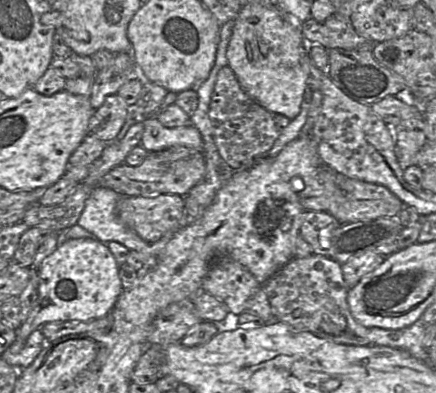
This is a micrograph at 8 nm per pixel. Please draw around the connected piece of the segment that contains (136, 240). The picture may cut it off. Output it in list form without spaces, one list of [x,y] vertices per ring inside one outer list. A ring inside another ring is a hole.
[[[96,187],[90,194],[77,225],[91,232],[98,240],[104,243],[111,241],[119,242],[130,251],[135,250],[141,253],[143,255],[143,268],[139,270],[139,277],[144,276],[156,265],[159,255],[176,230],[166,233],[157,242],[149,243],[143,240],[135,231],[130,229],[118,215],[117,205],[122,197],[123,195],[110,188]]]

